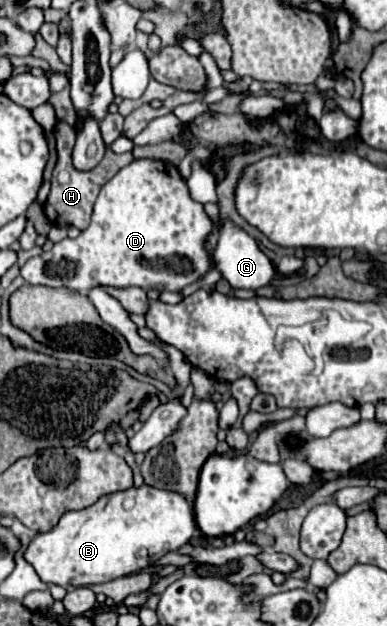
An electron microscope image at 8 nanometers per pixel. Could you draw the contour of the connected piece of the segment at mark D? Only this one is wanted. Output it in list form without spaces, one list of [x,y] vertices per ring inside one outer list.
[[[133,160],[121,168],[99,192],[91,222],[77,238],[65,238],[53,246],[53,250],[43,252],[27,260],[21,268],[21,276],[29,284],[41,284],[51,288],[69,288],[79,294],[87,294],[97,286],[129,288],[139,286],[143,290],[159,292],[181,292],[185,286],[197,282],[211,270],[213,256],[209,254],[207,238],[213,232],[213,222],[203,210],[203,204],[189,196],[187,184],[177,170],[177,166],[161,160]]]

